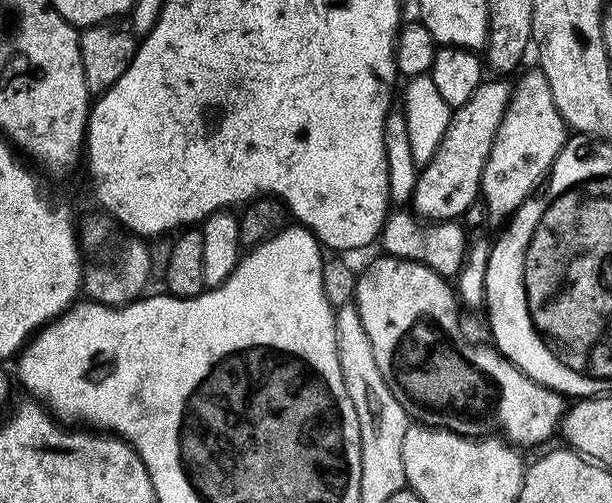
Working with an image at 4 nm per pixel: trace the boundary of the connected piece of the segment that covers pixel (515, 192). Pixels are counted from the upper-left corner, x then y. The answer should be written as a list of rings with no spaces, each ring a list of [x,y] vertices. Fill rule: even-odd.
[[[539,68],[526,71],[512,86],[508,110],[505,111],[504,119],[500,121],[500,126],[496,130],[496,139],[490,148],[490,156],[486,160],[480,177],[480,198],[484,201],[487,217],[507,220],[515,214],[516,209],[525,200],[533,197],[534,191],[545,181],[546,175],[551,171],[552,162],[560,154],[565,141],[566,125],[558,108],[554,106],[554,99],[551,96],[550,84],[547,83],[546,76]]]

